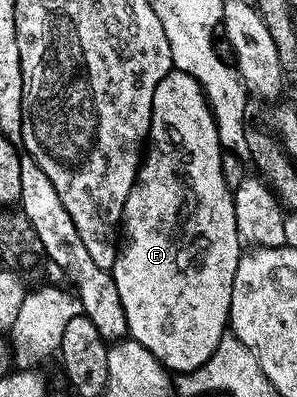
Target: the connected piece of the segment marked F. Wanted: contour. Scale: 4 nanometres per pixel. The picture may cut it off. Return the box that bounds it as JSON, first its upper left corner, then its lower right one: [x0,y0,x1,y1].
[109,68,241,374]

